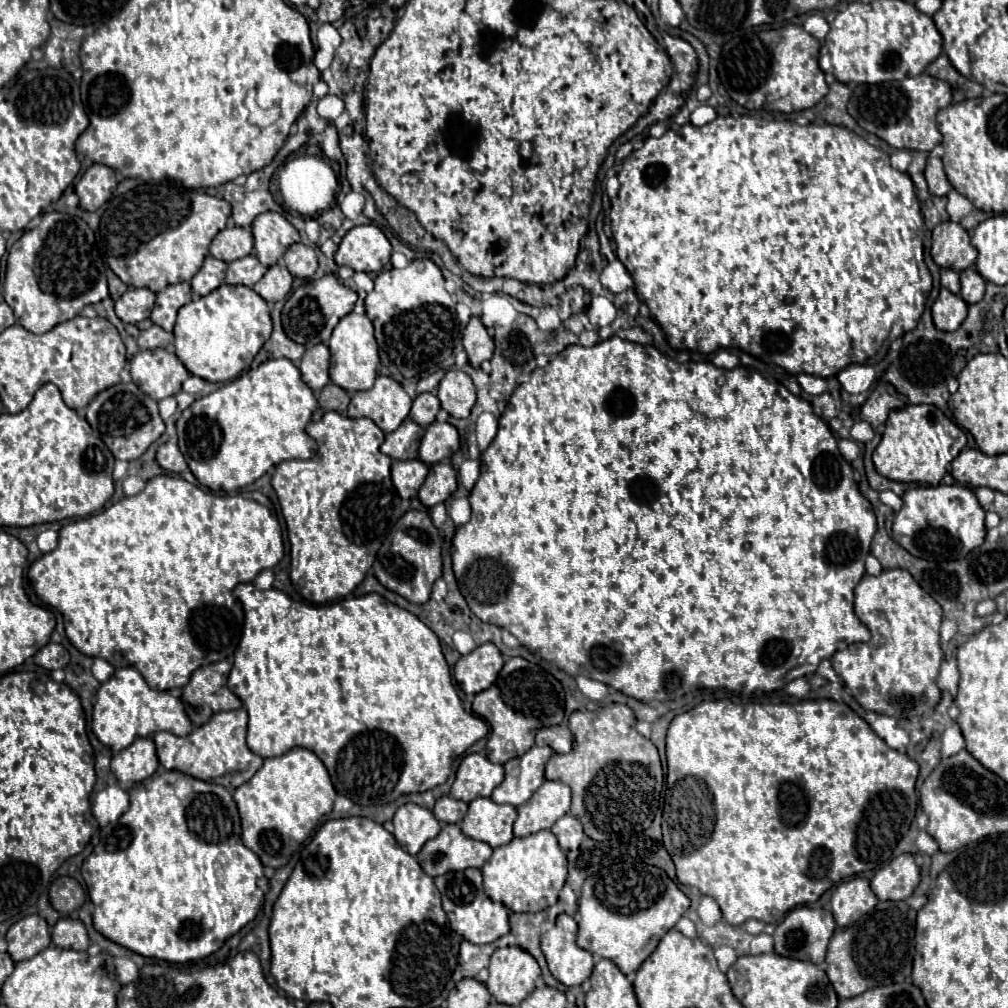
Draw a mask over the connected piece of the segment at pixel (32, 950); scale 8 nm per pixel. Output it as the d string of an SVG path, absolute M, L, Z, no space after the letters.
M39 915L23 917L7 931L7 943L9 943L7 953L11 955L13 961L31 959L33 955L37 955L37 951L43 951L45 947L51 945L49 925Z

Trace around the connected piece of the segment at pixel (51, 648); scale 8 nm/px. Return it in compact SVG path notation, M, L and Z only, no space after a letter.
M47 643L45 647L41 647L41 651L37 651L37 655L33 655L35 663L43 669L63 669L69 663L69 653L63 645L59 643Z

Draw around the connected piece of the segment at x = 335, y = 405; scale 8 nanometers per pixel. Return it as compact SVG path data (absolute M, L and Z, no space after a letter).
M329 383L321 389L319 395L319 407L323 411L337 411L337 413L345 413L347 405L349 405L349 393L341 387L337 387L335 383Z

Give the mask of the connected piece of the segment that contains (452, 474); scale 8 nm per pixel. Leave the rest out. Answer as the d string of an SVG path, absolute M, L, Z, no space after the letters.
M435 463L429 469L429 475L419 489L419 499L425 507L433 507L437 503L447 501L457 491L457 471L451 463Z

